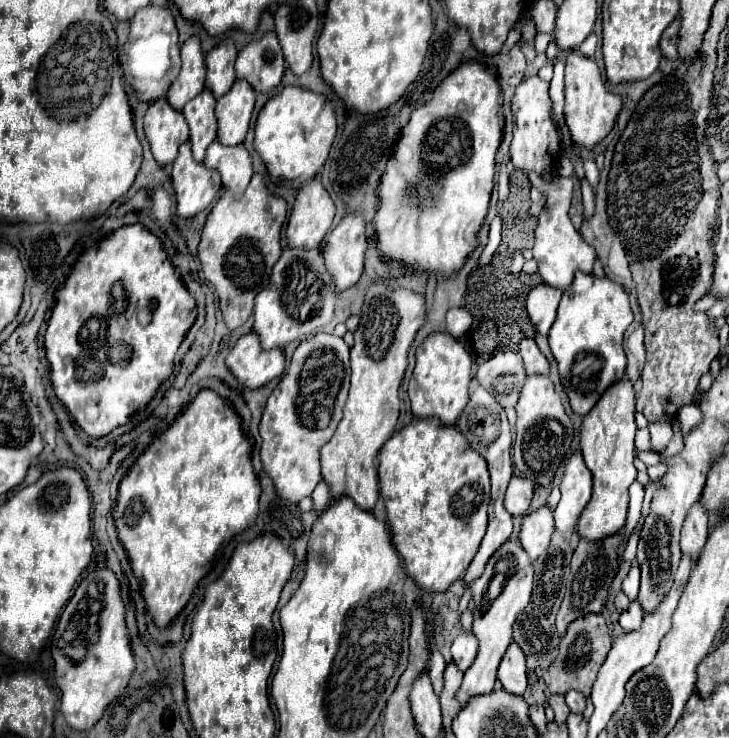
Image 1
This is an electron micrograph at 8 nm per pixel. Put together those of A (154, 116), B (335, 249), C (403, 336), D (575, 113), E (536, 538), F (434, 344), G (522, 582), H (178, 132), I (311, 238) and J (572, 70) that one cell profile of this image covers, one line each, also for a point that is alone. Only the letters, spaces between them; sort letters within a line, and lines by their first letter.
A H
B
C
D J
E
F
G
I

